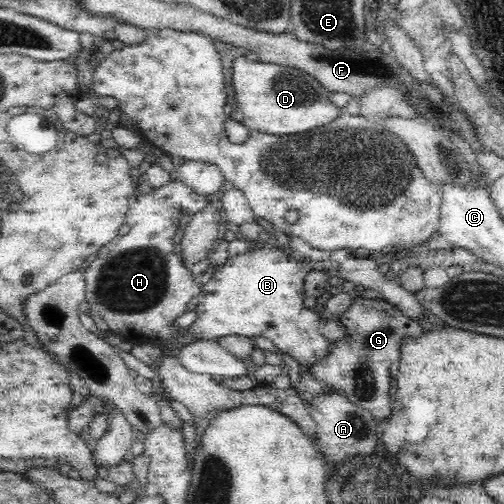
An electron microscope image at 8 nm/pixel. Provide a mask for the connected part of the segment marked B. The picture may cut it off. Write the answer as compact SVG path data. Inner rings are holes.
M268 244L244 256L228 257L219 271L212 275L210 281L199 286L199 296L193 304L196 321L185 330L196 331L204 338L211 338L212 341L228 335L264 337L276 345L279 354L285 352L298 360L300 371L307 371L308 367L322 361L334 346L342 344L342 340L347 338L347 328L336 318L322 322L318 314L302 306L302 280L314 266L310 261L296 262L292 256L280 252L280 247L272 250Z

